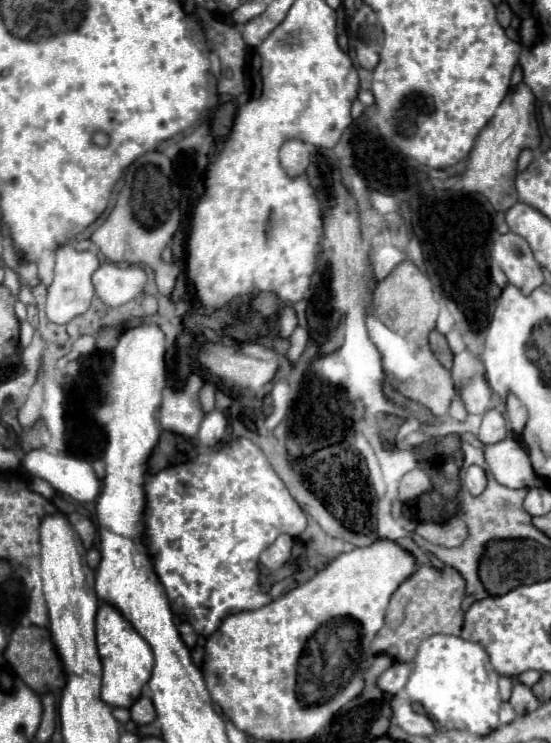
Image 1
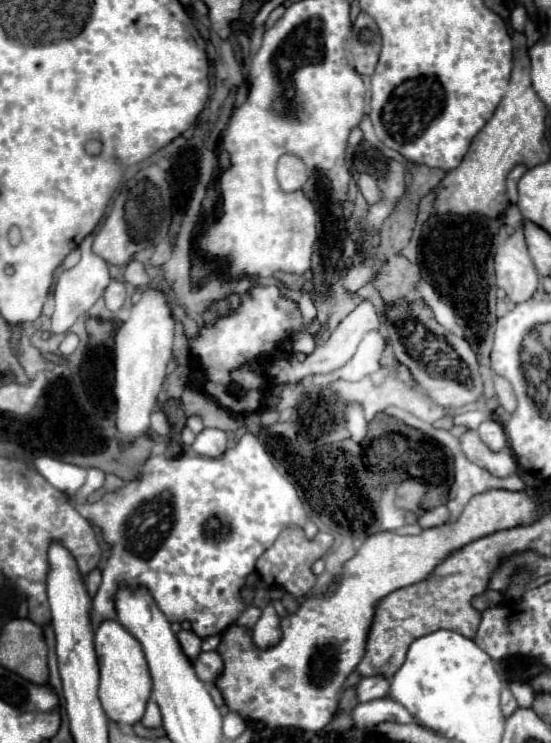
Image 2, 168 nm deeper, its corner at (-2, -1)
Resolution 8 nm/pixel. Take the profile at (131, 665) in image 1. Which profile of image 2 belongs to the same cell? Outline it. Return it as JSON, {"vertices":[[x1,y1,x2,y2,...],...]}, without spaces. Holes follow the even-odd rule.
{"vertices":[[106,619,98,625,96,637,96,655,100,663,100,703,106,715,112,721,134,725,142,719,150,691,152,691,152,677,148,669,148,661,144,657,142,645,136,637,132,637,116,619]]}

